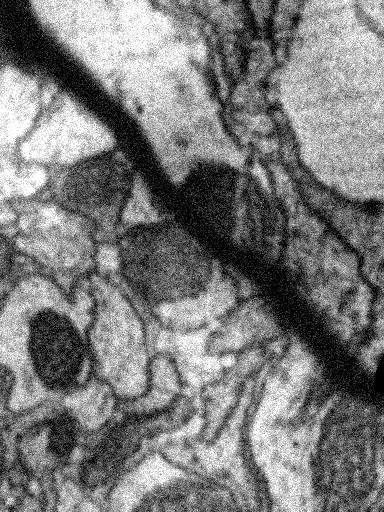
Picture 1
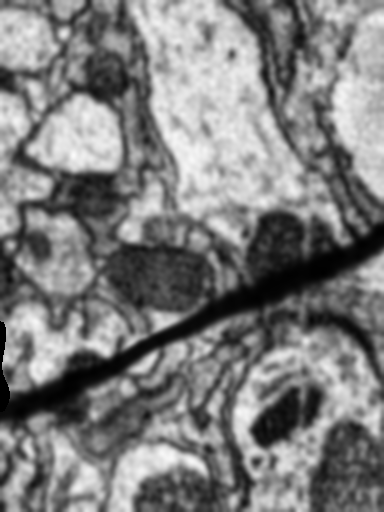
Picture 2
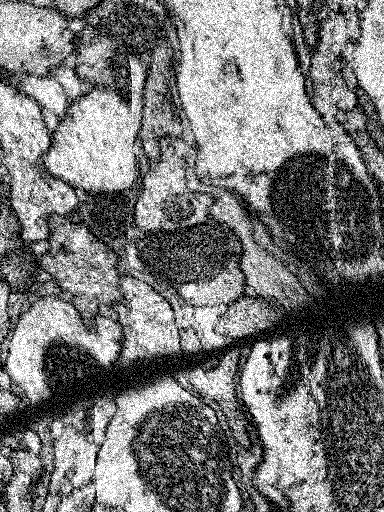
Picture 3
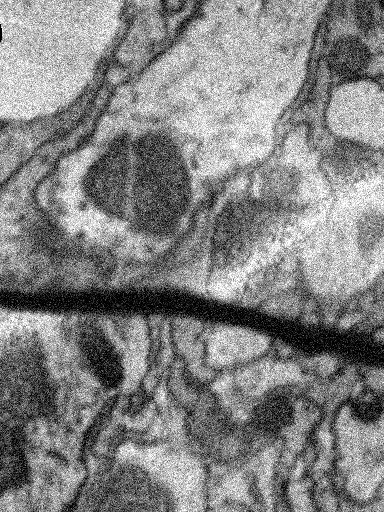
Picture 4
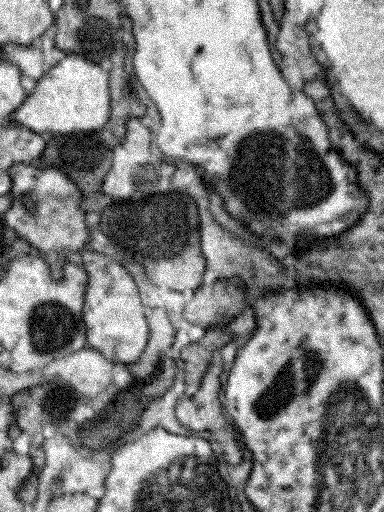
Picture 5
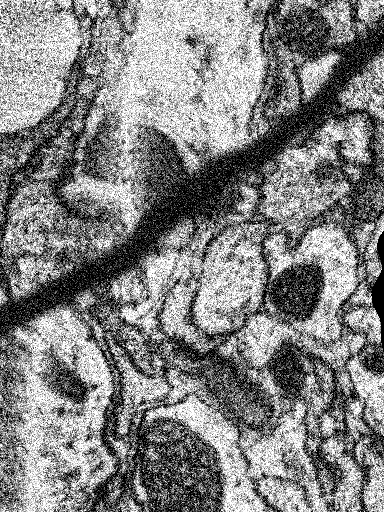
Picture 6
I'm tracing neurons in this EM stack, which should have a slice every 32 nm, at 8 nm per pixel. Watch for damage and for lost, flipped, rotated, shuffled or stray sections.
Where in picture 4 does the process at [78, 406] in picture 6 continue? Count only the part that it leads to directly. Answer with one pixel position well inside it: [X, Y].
[63, 344]

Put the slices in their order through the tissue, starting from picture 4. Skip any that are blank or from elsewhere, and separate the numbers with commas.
4, 2, 5, 6, 3, 1

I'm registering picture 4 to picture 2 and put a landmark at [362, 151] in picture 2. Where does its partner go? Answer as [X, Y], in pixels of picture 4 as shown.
[87, 57]

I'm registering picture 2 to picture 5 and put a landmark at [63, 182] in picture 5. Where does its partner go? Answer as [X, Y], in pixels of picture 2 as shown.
[75, 227]

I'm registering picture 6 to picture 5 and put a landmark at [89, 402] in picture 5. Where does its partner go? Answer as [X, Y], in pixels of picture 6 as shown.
[258, 374]

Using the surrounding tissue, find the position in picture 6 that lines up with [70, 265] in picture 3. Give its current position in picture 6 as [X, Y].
[319, 185]

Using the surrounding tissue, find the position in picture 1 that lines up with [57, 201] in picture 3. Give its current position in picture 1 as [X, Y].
[26, 185]

